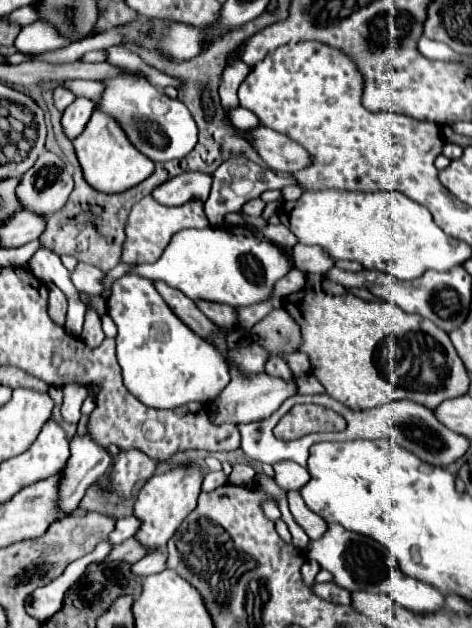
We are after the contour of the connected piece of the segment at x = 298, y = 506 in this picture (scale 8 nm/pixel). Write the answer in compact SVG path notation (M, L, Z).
M288 492L288 502L290 502L290 512L296 520L296 524L308 534L308 538L320 538L328 524L322 522L320 516L316 516L308 506L302 502L302 496L298 492Z

